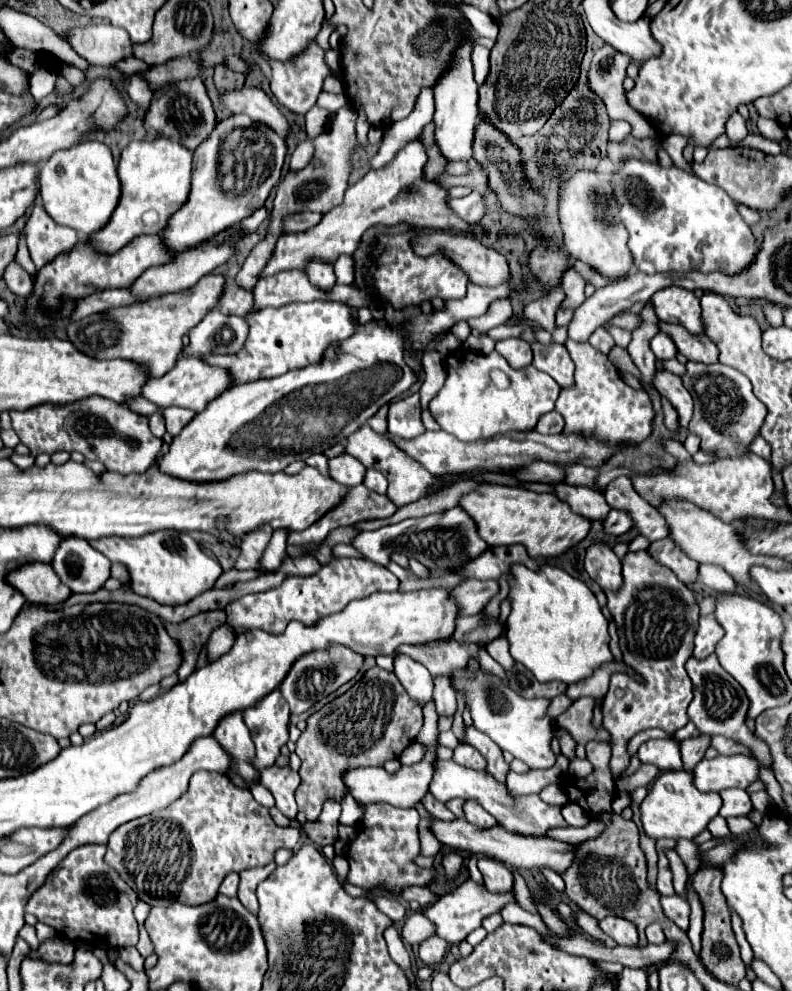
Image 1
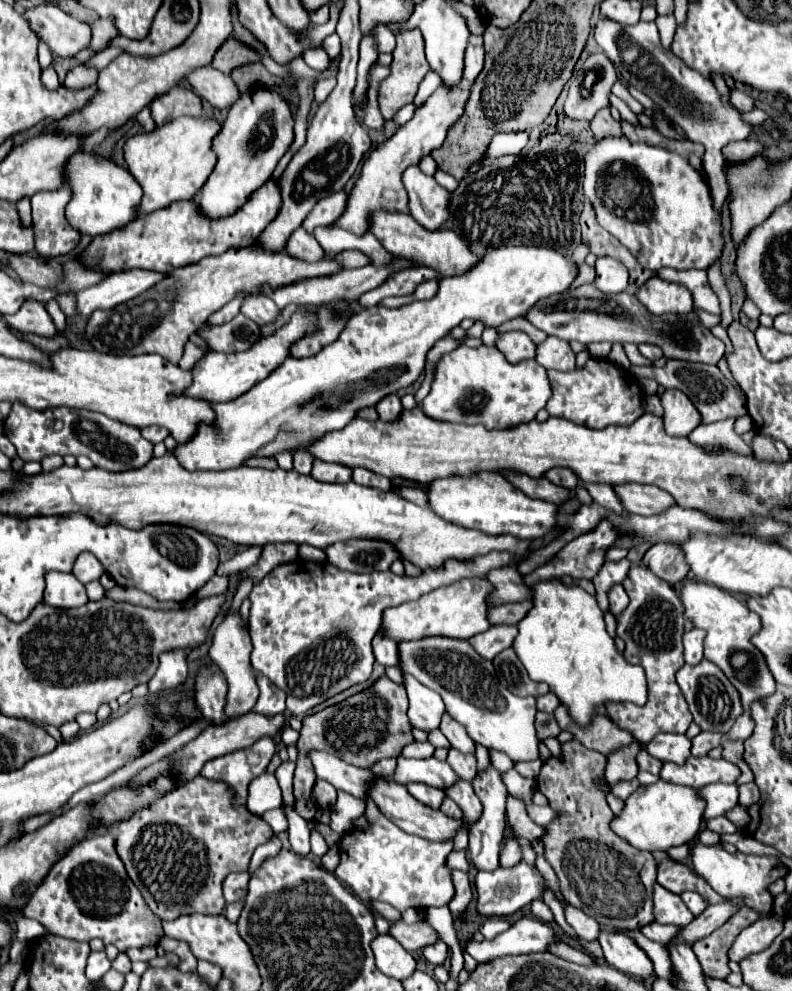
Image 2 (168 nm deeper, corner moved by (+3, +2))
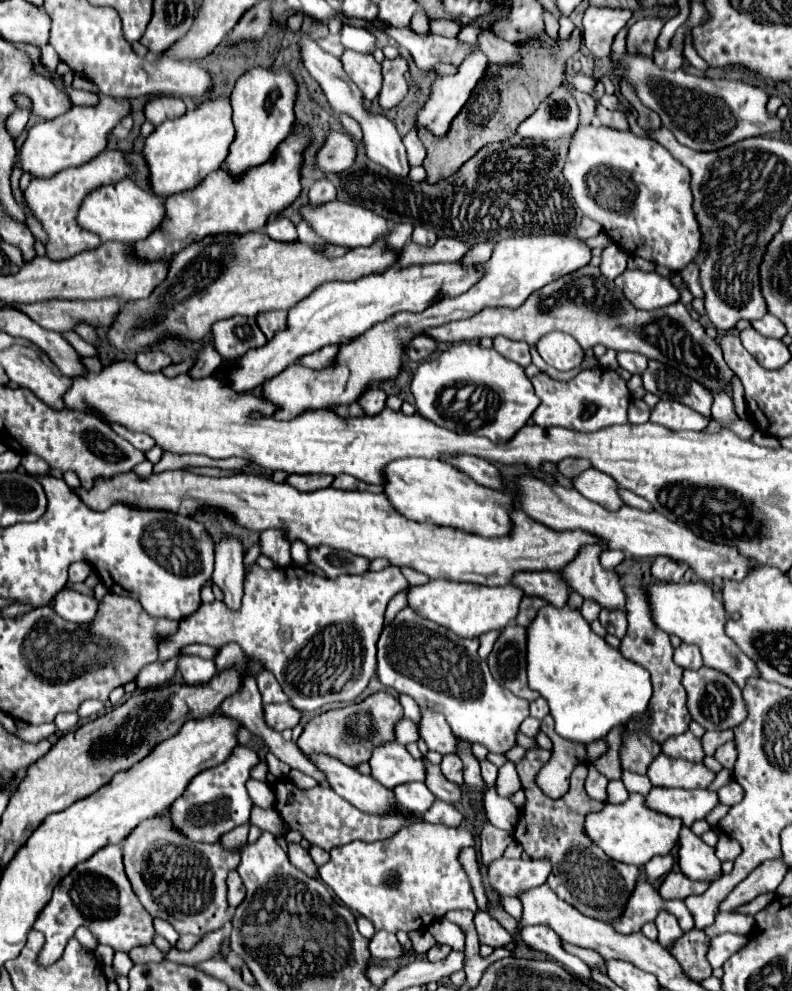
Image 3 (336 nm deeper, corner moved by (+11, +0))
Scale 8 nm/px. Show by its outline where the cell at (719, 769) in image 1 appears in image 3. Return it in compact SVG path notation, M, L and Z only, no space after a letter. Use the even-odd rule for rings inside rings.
M660 754L648 766L648 778L654 786L662 788L706 788L714 780L714 772L710 772L702 762L688 762L680 758L670 758ZM666 784L702 784L702 786L666 786Z

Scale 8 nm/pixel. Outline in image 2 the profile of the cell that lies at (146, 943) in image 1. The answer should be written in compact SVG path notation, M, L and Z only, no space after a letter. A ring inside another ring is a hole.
M144 946L144 948L132 948L132 950L128 950L126 954L130 956L130 960L132 960L132 962L134 962L134 960L144 960L144 962L148 962L148 960L156 958L156 946Z

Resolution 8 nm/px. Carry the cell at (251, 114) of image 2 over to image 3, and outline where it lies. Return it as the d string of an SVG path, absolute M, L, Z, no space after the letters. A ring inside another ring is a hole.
M282 66L280 70L276 70L276 68L252 68L242 78L238 78L238 82L232 90L232 110L234 110L232 120L236 126L236 138L230 146L230 154L224 162L228 172L240 174L240 172L244 172L244 168L264 164L264 160L272 158L272 152L278 148L278 144L284 140L284 136L288 136L288 132L292 132L292 128L294 128L296 96L298 96L298 86L296 86L296 80L286 66Z

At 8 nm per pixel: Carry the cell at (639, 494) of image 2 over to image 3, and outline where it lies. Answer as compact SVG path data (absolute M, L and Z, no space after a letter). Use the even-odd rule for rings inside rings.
M588 468L580 472L578 476L572 478L572 484L574 484L574 490L578 490L584 498L598 502L604 508L608 510L620 508L620 498L616 496L618 484L610 476L604 476L602 472L598 472L596 468Z

